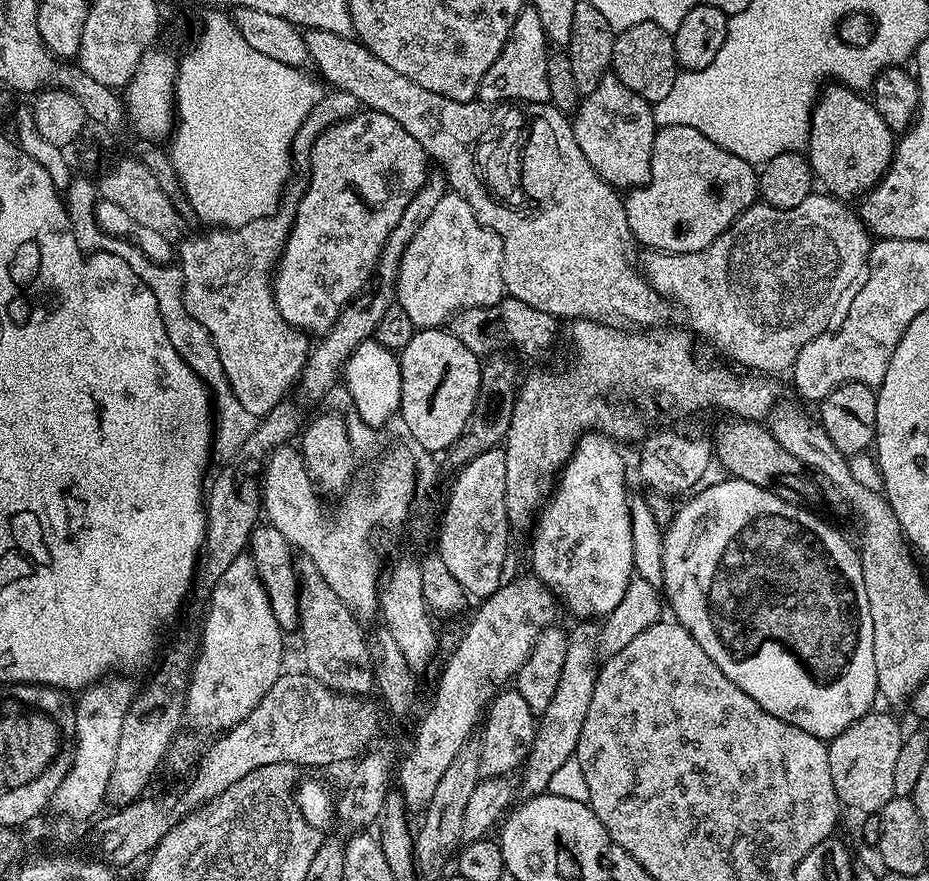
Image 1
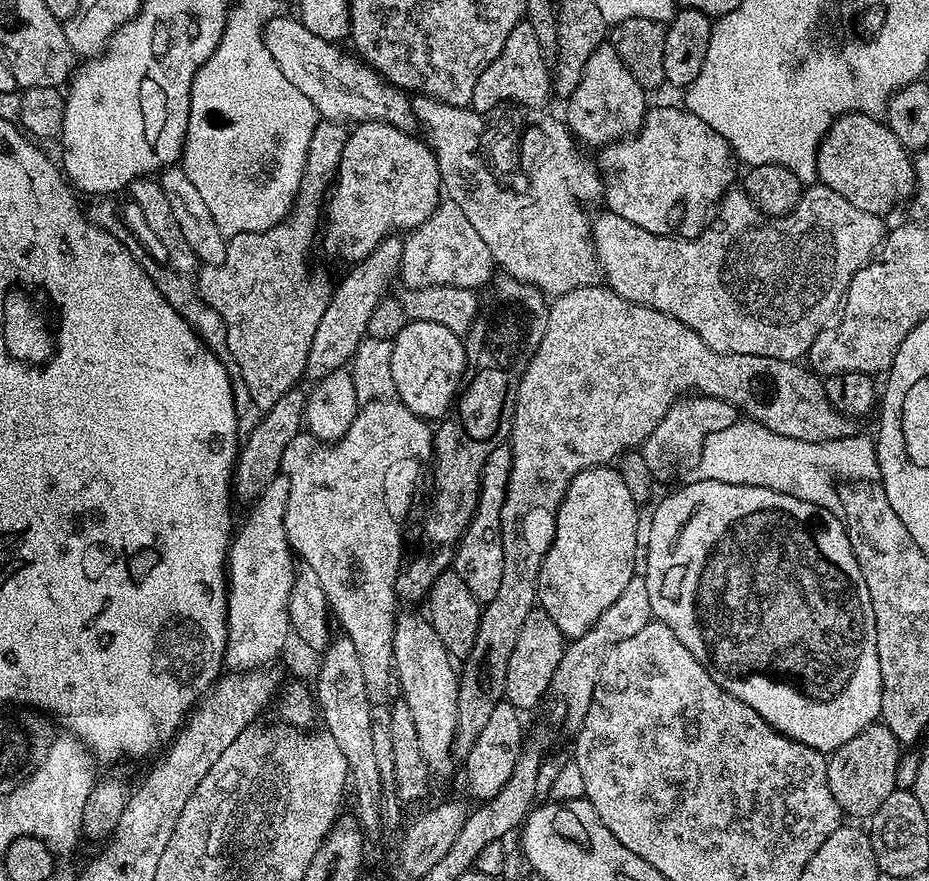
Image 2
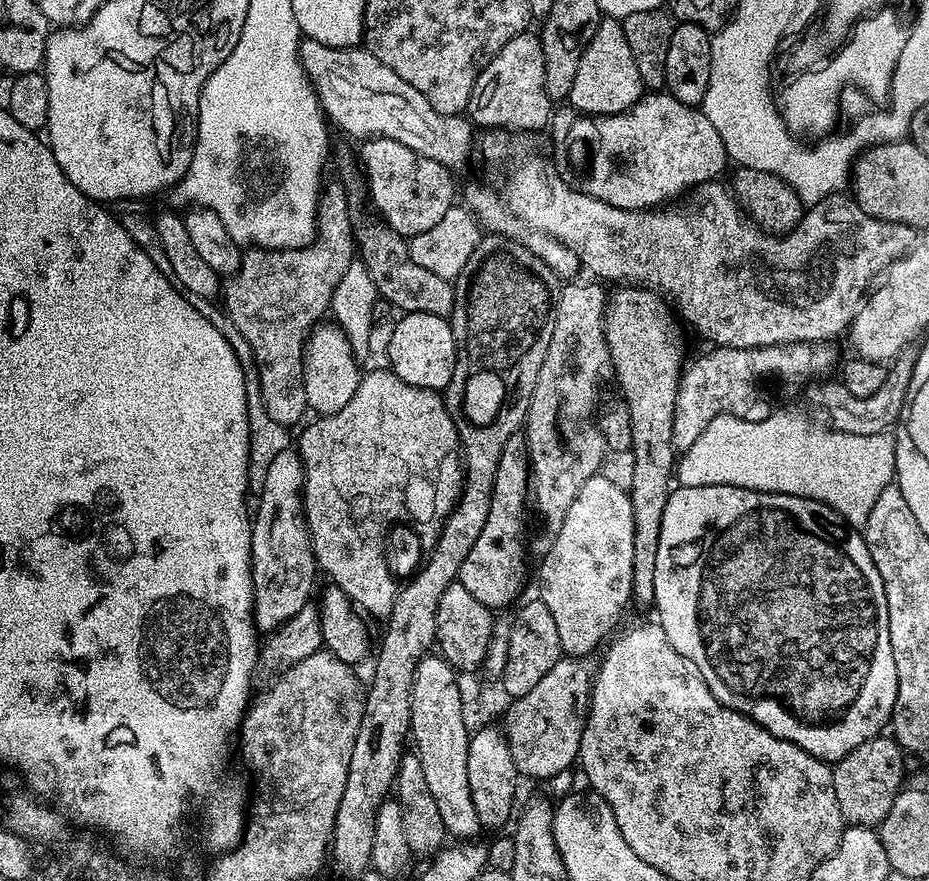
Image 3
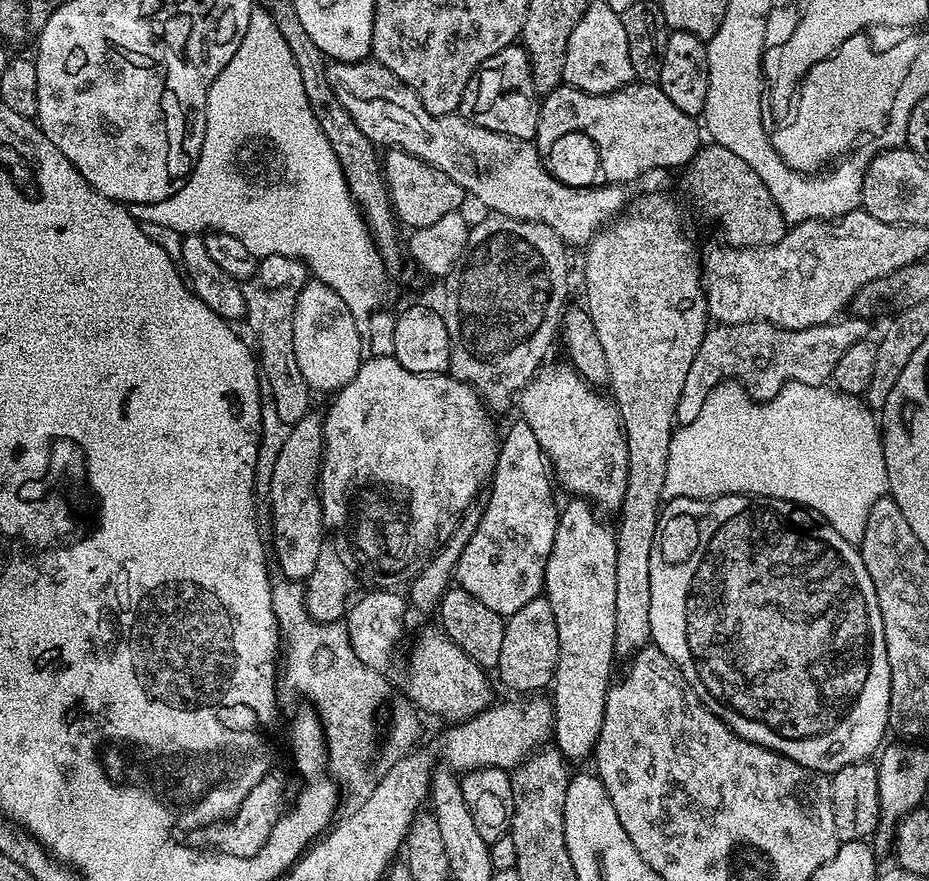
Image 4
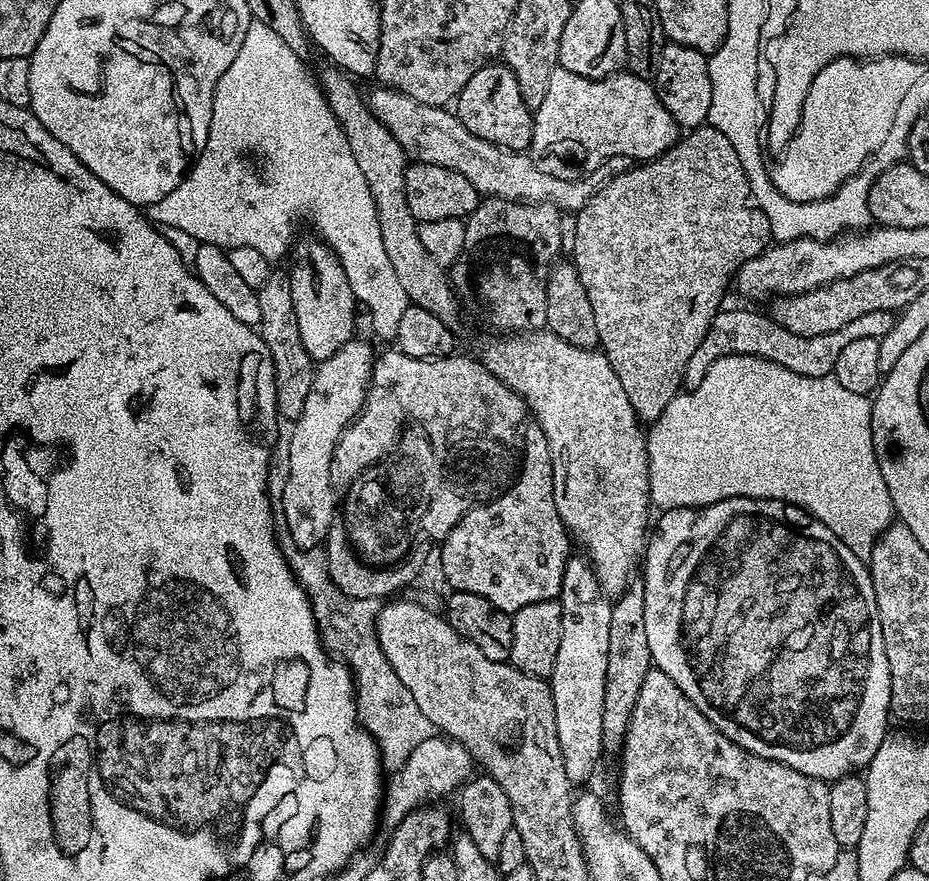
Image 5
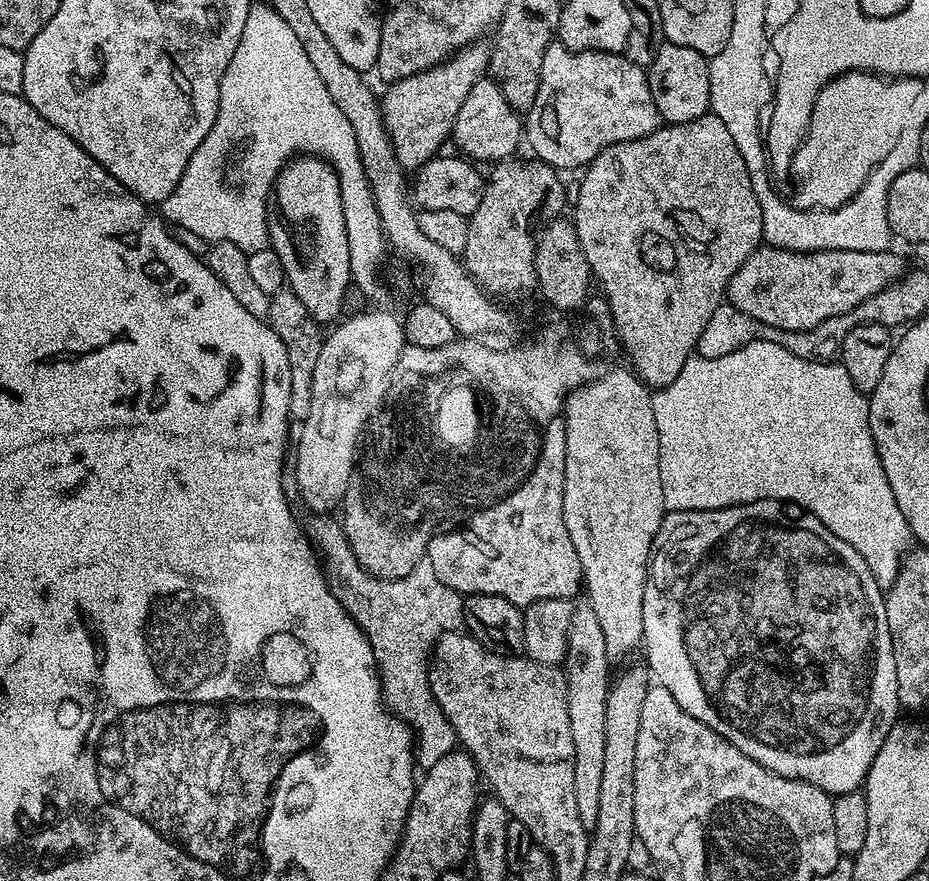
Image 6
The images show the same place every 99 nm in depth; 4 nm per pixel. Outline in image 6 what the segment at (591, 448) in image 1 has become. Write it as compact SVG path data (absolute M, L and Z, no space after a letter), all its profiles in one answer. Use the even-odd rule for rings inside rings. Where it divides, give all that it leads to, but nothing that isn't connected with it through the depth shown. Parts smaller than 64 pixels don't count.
M588 603L574 607L574 618L568 635L568 655L564 657L562 671L568 681L568 708L570 734L574 748L574 793L578 816L584 826L592 830L598 818L598 798L601 797L602 764L605 761L606 704L610 689L608 678L610 657L606 640L602 638L602 626Z

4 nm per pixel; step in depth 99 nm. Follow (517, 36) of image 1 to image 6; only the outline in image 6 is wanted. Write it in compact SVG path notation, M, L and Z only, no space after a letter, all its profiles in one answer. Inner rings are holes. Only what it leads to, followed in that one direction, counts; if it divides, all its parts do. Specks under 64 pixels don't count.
M482 78L466 94L466 102L462 102L462 110L458 110L458 118L454 118L454 126L450 137L456 143L455 151L459 155L473 161L492 160L503 162L517 155L516 147L522 144L522 116L502 98L502 90L491 78Z

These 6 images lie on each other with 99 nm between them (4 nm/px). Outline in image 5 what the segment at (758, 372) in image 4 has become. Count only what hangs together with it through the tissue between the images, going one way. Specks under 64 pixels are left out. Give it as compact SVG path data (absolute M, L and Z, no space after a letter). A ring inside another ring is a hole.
M725 307L710 322L710 330L706 330L706 338L698 342L698 350L690 357L684 371L685 381L695 386L702 382L706 370L715 360L723 356L761 356L763 360L773 360L775 364L786 366L803 376L826 376L836 371L838 354L842 349L858 338L874 338L879 340L890 330L894 316L891 312L875 312L862 314L862 318L854 318L854 322L842 326L842 330L834 330L821 336L799 336L790 334L782 325L776 323L771 315L751 312L748 308Z

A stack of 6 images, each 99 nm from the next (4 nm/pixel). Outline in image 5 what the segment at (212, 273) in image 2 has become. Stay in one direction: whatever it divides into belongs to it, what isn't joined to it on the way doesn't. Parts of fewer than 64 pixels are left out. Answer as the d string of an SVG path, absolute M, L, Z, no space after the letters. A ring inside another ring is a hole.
M273 271L264 285L259 288L258 306L262 306L262 318L258 325L260 337L270 350L274 362L276 379L276 411L285 420L296 421L298 414L306 406L306 394L312 389L314 361L306 354L302 334L298 334L298 322L294 318L294 298L290 298L290 278L288 272Z

